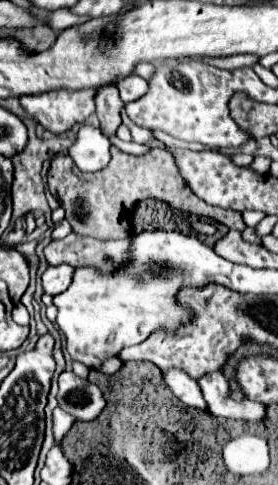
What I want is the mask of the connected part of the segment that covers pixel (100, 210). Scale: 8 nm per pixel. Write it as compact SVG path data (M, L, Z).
M113 146L113 158L109 166L95 174L79 172L71 156L59 154L51 162L47 184L49 184L49 192L65 208L67 212L65 218L69 220L73 232L79 236L91 236L97 240L117 240L117 238L129 236L135 204L141 202L143 198L161 200L175 210L221 222L227 228L235 228L239 232L245 230L245 222L239 212L209 206L201 198L197 198L193 192L189 192L189 186L185 184L185 180L181 180L181 174L177 172L177 166L173 164L173 156L161 148L155 148L143 156L133 156Z

